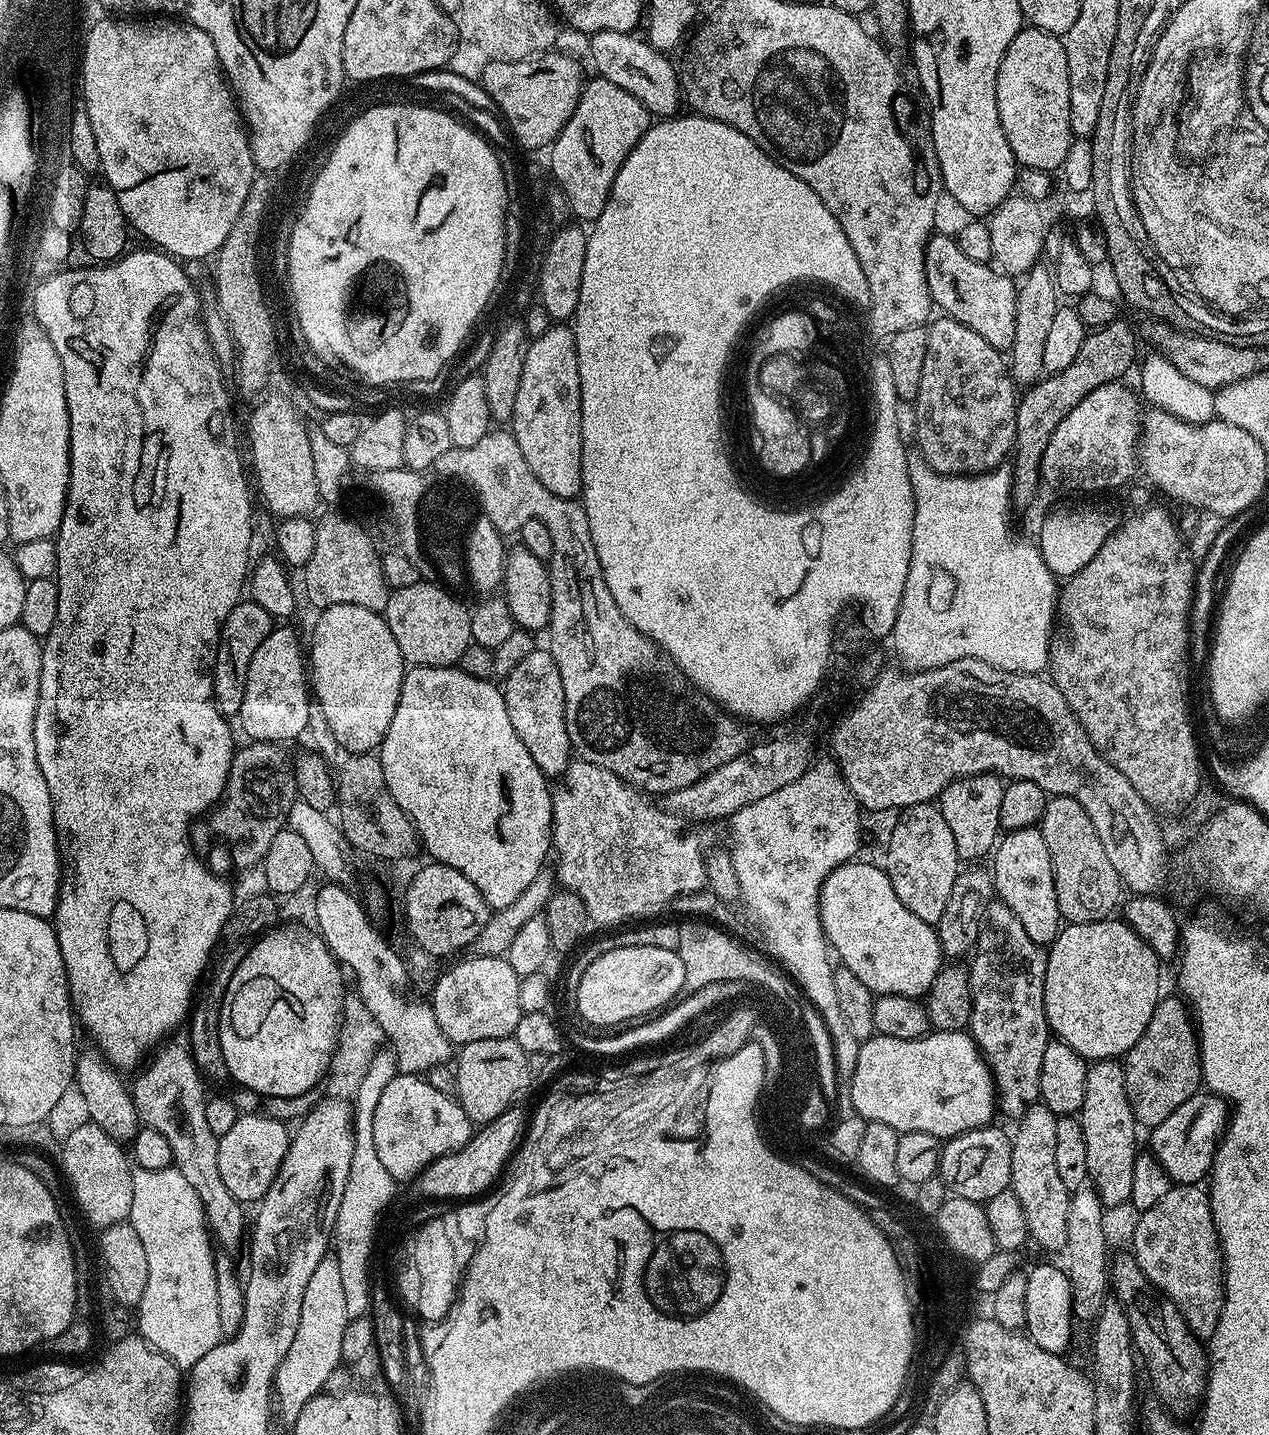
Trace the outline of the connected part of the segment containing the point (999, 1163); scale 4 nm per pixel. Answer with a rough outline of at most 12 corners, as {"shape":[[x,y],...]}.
{"shape":[[966,1130],[940,1150],[953,1196],[984,1204],[1009,1191],[1011,1139]]}

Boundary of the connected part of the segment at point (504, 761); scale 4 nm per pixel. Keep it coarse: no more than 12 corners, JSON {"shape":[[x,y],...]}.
{"shape":[[409,667],[378,755],[423,851],[505,908],[552,794],[491,679]]}

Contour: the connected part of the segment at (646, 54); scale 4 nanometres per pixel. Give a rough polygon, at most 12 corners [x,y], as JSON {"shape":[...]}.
{"shape":[[631,32],[591,33],[592,64],[656,118],[677,115],[677,65]]}

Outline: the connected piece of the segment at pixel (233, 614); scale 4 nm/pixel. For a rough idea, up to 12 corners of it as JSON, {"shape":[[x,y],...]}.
{"shape":[[241,599],[220,626],[212,697],[239,717],[246,670],[274,617]]}

